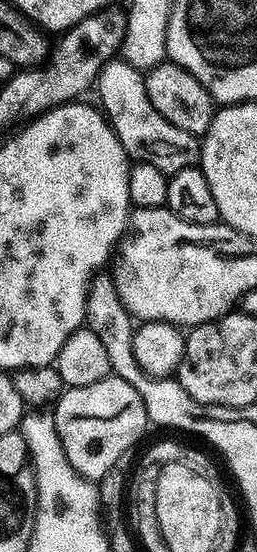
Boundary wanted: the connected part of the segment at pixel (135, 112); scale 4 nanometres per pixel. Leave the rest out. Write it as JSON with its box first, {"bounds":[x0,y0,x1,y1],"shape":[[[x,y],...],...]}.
{"bounds":[94,57,201,177],"shape":[[[113,57],[101,69],[96,76],[94,91],[100,94],[99,106],[116,131],[118,141],[122,141],[129,160],[154,165],[154,169],[162,169],[169,177],[199,164],[201,140],[186,133],[186,129],[178,129],[178,125],[170,125],[170,121],[166,121],[166,117],[162,117],[162,113],[150,105],[144,75],[125,63],[123,58]]]}

